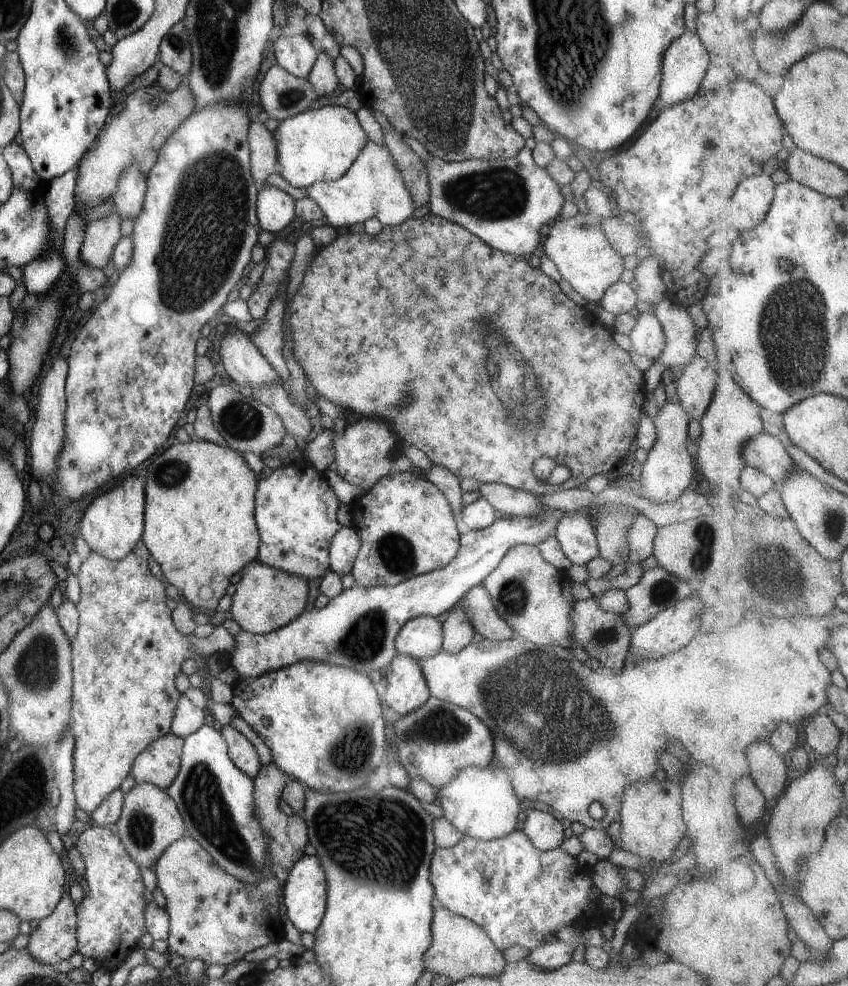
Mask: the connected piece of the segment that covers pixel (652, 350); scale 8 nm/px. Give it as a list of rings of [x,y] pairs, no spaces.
[[[635,314],[636,322],[628,335],[631,340],[632,352],[639,356],[655,360],[665,346],[665,336],[661,324],[654,314]]]

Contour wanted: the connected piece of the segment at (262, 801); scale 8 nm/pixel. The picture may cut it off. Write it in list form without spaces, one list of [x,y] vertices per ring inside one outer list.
[[[272,762],[260,766],[257,776],[252,779],[255,816],[265,836],[265,864],[255,886],[241,882],[235,876],[227,874],[223,868],[219,868],[217,862],[214,862],[191,836],[181,836],[163,850],[163,854],[154,864],[153,872],[157,878],[157,889],[165,898],[163,910],[169,920],[166,939],[168,956],[175,954],[184,960],[199,958],[206,966],[217,964],[229,968],[242,960],[244,954],[284,939],[284,922],[279,915],[279,898],[283,896],[283,886],[291,866],[304,855],[304,847],[308,843],[307,826],[302,818],[295,813],[287,816],[278,808],[286,780],[285,774],[281,774]]]

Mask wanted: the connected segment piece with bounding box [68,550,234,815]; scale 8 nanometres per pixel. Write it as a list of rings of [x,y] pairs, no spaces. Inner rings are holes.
[[[90,550],[89,554],[82,560],[78,571],[76,572],[78,578],[78,585],[80,588],[79,598],[75,602],[75,608],[78,612],[78,625],[74,632],[73,638],[70,640],[70,665],[72,668],[72,695],[71,695],[71,710],[70,722],[68,728],[70,730],[72,739],[74,740],[72,750],[72,770],[73,770],[73,784],[72,790],[74,793],[74,800],[76,808],[91,814],[105,800],[105,796],[113,790],[119,789],[120,784],[127,775],[129,775],[133,760],[135,757],[157,737],[169,733],[170,724],[173,718],[174,708],[181,693],[175,689],[175,675],[180,671],[179,664],[185,658],[197,658],[197,656],[205,656],[206,658],[215,653],[223,652],[230,653],[234,647],[233,637],[221,626],[214,627],[213,633],[205,638],[200,639],[195,635],[184,635],[174,629],[171,623],[171,611],[165,605],[165,591],[161,579],[157,579],[149,571],[147,561],[135,555],[135,552],[129,551],[123,558],[108,559],[103,558],[100,554]]]

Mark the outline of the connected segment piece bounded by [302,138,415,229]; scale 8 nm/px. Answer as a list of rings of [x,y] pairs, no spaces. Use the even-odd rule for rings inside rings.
[[[368,138],[340,178],[313,182],[313,186],[302,190],[305,190],[306,198],[312,199],[319,206],[328,224],[334,229],[361,224],[370,218],[376,218],[383,227],[395,227],[411,217],[415,210],[413,198],[395,165],[395,158],[384,144],[379,145]]]

